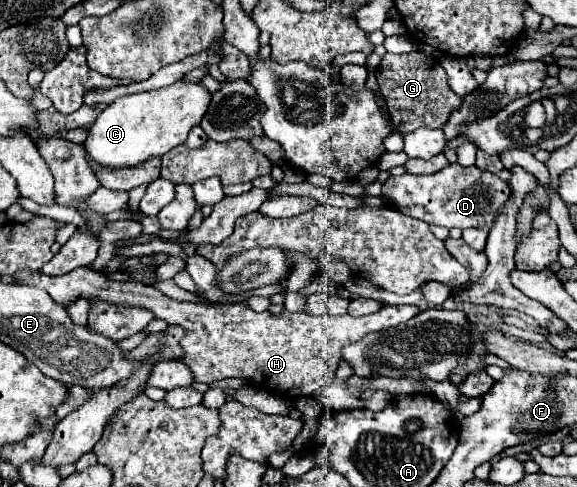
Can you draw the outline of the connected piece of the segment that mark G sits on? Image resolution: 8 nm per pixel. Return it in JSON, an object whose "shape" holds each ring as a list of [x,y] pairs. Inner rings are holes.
{"shape":[[[423,52],[385,54],[375,74],[379,90],[387,100],[393,126],[401,134],[413,132],[417,128],[441,128],[449,114],[461,104],[461,98],[449,88],[443,66],[433,56],[425,56]]]}

